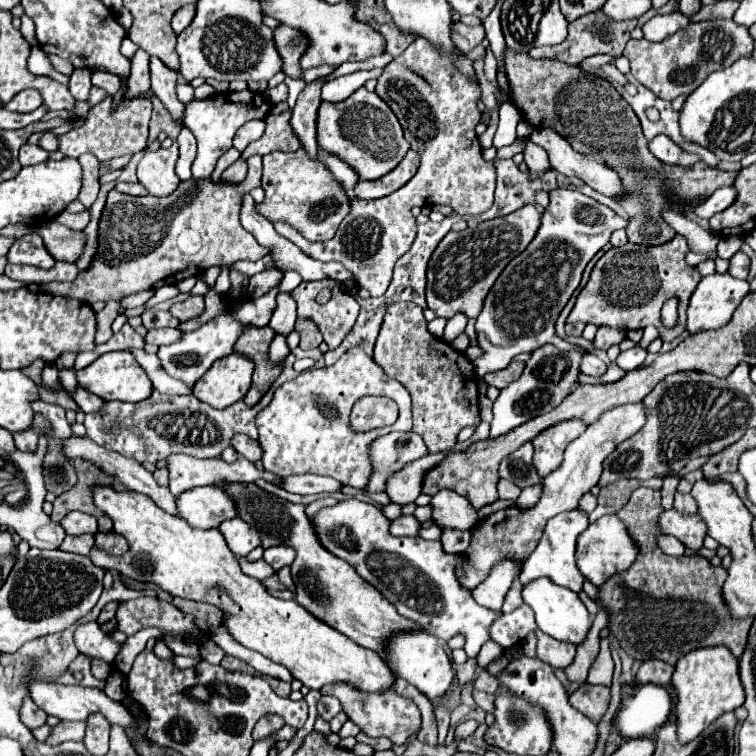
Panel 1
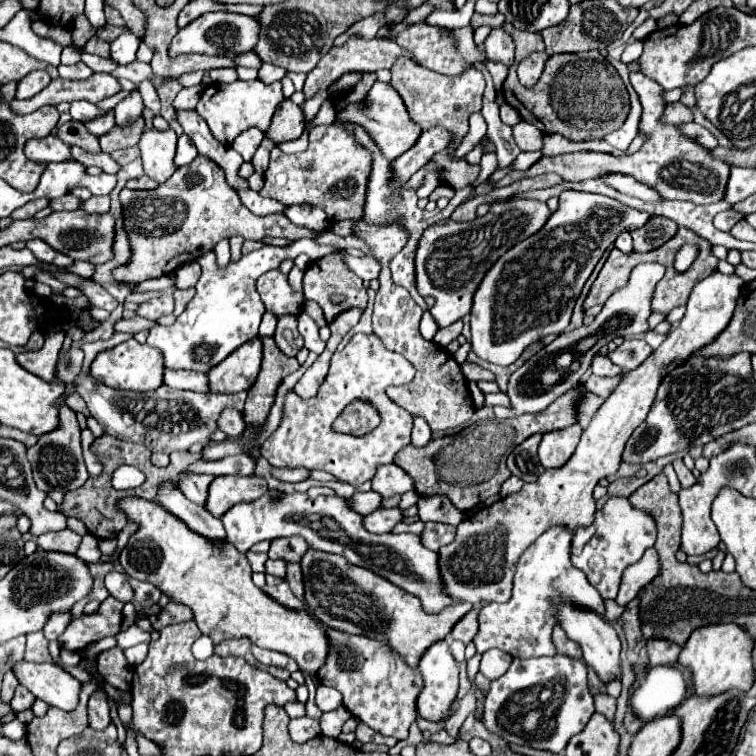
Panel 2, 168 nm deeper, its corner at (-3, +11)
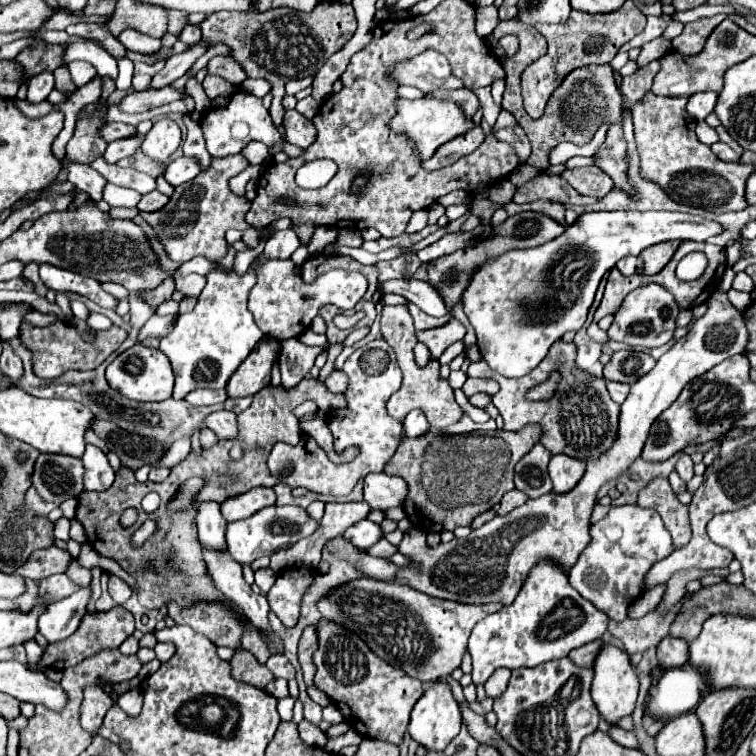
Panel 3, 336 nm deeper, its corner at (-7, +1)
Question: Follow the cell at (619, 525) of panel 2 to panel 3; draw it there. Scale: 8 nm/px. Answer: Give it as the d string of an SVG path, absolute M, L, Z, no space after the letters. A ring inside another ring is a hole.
M639 505L611 507L605 519L591 525L591 543L579 555L575 567L569 569L569 583L585 599L607 611L609 619L625 621L629 605L643 593L643 575L651 565L673 551L671 535L659 513Z

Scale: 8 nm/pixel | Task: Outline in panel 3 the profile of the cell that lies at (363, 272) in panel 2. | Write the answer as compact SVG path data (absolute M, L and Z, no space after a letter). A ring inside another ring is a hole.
M389 279L379 283L377 287L381 293L399 293L403 297L407 297L409 301L413 301L421 311L425 311L427 315L433 317L441 317L445 315L445 303L439 297L439 293L425 281L419 279Z

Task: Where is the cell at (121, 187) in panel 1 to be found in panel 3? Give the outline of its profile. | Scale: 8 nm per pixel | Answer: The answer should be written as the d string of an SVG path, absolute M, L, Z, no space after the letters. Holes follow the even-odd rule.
M155 189L155 191L145 193L145 195L141 197L137 209L139 209L139 211L157 211L157 209L163 207L167 201L169 201L169 197L163 195L163 193L159 193L159 191Z

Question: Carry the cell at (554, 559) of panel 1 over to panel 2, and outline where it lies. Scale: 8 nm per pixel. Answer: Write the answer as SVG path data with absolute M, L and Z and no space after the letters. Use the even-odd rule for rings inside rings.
M551 527L519 557L511 599L507 603L489 603L477 615L479 631L473 639L477 653L483 655L489 649L501 649L523 659L555 655L551 631L559 625L557 605L571 603L601 617L605 615L603 597L589 585L583 571L575 569L569 561L571 537L573 533L569 529Z

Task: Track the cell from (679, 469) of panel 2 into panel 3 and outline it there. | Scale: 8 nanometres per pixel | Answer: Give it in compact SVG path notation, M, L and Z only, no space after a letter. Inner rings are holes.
M681 455L681 459L677 461L677 473L683 479L683 483L687 483L693 477L693 461L689 455Z

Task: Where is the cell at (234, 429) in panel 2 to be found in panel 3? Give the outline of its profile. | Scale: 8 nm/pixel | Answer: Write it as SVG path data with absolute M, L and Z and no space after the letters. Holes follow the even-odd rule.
M215 411L205 419L205 425L219 437L219 439L235 439L237 429L237 415L233 411Z

